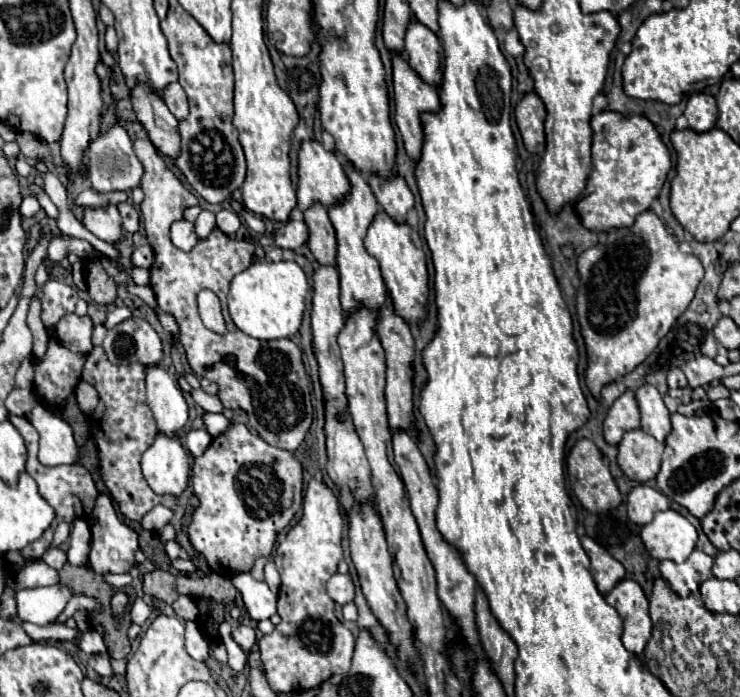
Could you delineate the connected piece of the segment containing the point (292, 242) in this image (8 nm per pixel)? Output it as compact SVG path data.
M288 222L284 228L276 232L276 246L296 250L308 240L308 226L304 222Z

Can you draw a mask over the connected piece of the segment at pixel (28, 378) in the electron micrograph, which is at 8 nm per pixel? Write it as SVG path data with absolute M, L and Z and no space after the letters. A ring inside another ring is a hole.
M28 356L28 358L22 362L22 366L20 366L18 374L16 374L16 386L18 386L18 388L30 388L30 386L32 386L32 378L34 378L34 362L32 362L32 360L34 360L34 358Z

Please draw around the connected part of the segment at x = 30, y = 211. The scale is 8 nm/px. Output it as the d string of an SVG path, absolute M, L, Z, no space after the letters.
M24 196L24 202L20 206L20 214L22 216L34 216L40 210L40 204L34 196Z

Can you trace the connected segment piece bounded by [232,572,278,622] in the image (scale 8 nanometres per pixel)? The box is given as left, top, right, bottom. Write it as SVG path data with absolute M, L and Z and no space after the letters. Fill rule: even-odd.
M244 572L244 574L234 574L232 584L236 586L236 590L240 590L244 608L252 620L258 622L258 620L266 620L272 614L276 614L278 598L276 598L276 594L270 592L266 582L258 582L248 572Z

